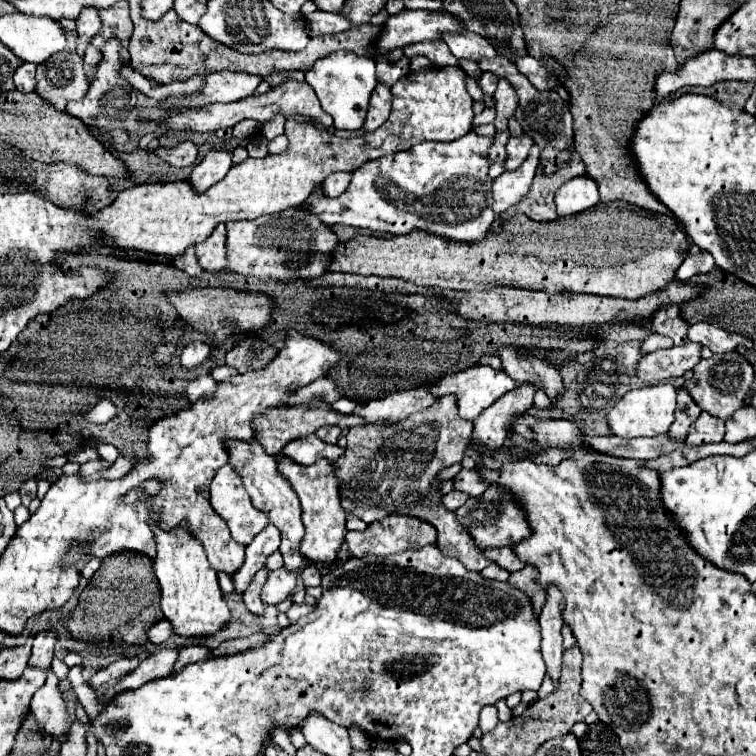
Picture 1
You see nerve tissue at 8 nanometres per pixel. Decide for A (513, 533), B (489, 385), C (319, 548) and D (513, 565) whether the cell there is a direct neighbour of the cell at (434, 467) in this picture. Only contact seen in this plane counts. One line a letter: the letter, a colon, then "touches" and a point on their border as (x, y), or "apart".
A: touches (470, 534)
B: touches (455, 400)
C: touches (338, 491)
D: touches (487, 556)

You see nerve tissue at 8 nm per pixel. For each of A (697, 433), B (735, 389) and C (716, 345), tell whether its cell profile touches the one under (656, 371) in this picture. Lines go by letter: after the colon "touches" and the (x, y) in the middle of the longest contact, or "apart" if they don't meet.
A: apart
B: touches (696, 363)
C: touches (695, 343)

